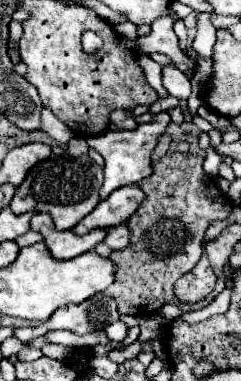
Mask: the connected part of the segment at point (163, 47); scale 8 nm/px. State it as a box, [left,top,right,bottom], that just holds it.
[120,16,193,70]

